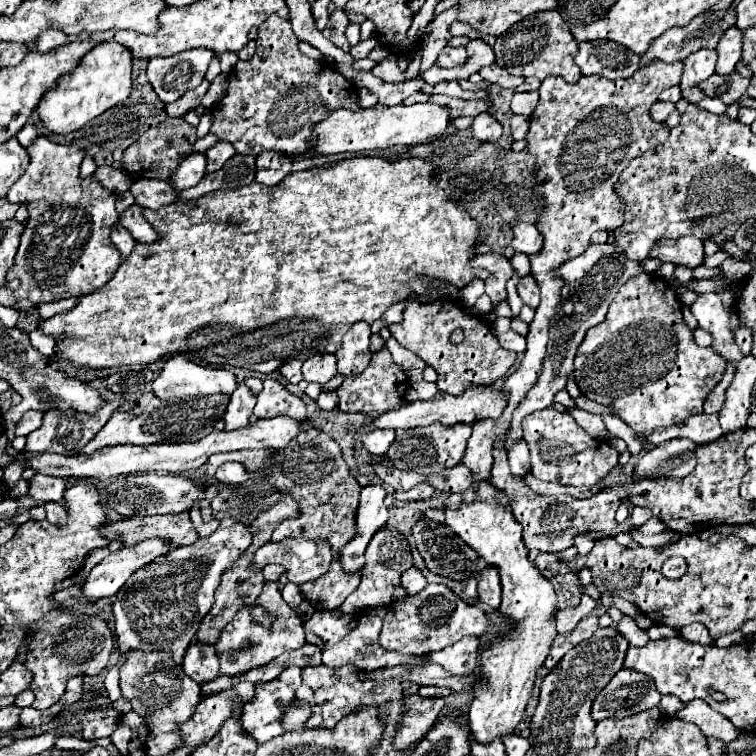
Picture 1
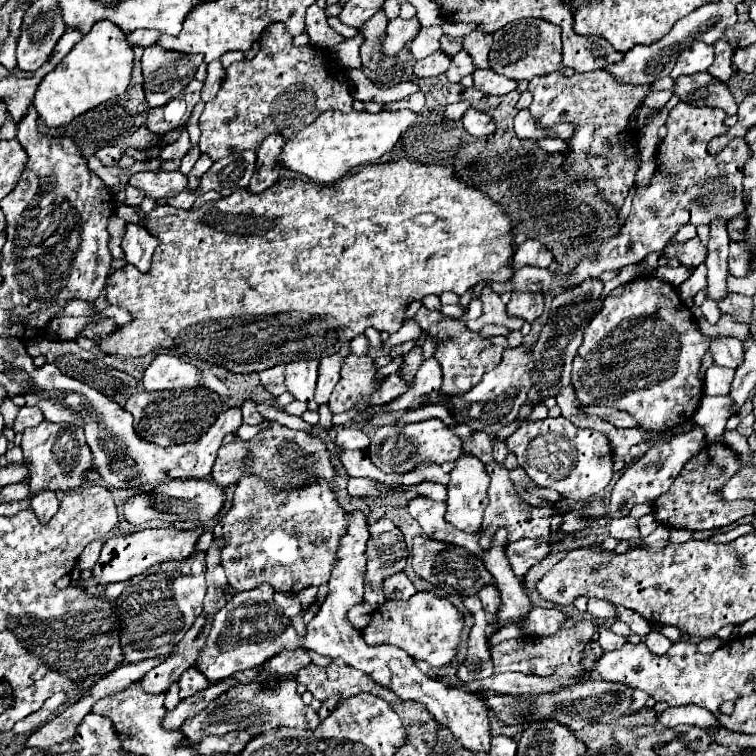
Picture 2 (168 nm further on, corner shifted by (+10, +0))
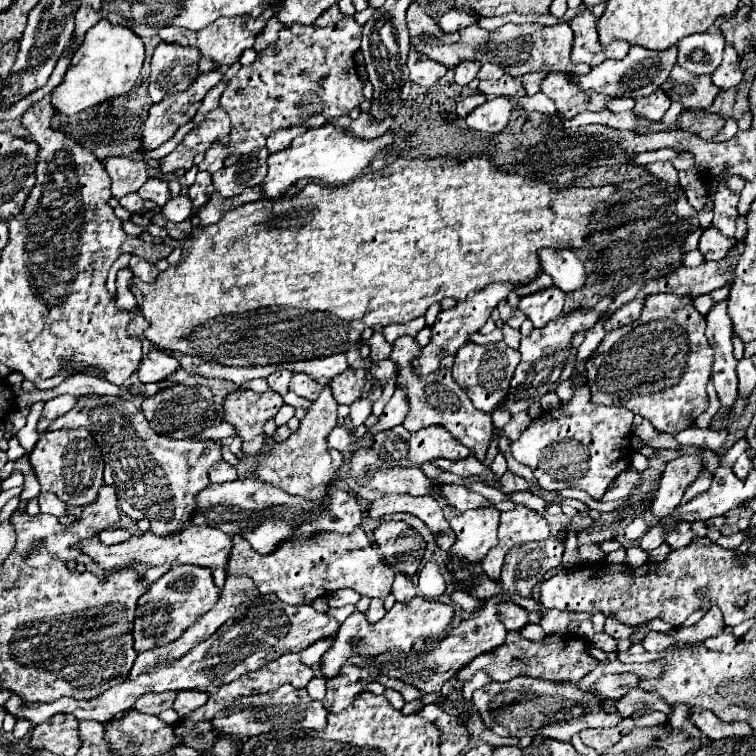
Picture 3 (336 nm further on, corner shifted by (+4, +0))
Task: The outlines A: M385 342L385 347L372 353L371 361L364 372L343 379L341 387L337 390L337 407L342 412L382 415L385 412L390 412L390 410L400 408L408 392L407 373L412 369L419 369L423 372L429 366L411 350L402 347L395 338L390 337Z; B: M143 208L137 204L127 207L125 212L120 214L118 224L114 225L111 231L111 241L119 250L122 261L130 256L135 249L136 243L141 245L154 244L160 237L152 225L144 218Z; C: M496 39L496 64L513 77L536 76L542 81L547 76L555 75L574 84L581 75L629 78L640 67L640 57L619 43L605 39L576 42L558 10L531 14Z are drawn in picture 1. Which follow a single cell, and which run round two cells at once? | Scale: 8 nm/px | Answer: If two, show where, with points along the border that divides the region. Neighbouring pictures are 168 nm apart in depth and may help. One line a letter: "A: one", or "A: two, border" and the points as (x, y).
A: two, border (385, 347), (391, 358), (407, 372)
B: two, border (118, 223), (128, 233), (135, 243)
C: two, border (577, 42), (577, 50), (573, 61), (581, 74)

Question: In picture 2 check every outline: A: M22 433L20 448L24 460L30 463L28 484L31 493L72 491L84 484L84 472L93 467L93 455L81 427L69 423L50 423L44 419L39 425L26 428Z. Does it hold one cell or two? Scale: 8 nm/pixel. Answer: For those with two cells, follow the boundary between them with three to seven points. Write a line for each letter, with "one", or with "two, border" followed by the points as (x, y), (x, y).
A: one

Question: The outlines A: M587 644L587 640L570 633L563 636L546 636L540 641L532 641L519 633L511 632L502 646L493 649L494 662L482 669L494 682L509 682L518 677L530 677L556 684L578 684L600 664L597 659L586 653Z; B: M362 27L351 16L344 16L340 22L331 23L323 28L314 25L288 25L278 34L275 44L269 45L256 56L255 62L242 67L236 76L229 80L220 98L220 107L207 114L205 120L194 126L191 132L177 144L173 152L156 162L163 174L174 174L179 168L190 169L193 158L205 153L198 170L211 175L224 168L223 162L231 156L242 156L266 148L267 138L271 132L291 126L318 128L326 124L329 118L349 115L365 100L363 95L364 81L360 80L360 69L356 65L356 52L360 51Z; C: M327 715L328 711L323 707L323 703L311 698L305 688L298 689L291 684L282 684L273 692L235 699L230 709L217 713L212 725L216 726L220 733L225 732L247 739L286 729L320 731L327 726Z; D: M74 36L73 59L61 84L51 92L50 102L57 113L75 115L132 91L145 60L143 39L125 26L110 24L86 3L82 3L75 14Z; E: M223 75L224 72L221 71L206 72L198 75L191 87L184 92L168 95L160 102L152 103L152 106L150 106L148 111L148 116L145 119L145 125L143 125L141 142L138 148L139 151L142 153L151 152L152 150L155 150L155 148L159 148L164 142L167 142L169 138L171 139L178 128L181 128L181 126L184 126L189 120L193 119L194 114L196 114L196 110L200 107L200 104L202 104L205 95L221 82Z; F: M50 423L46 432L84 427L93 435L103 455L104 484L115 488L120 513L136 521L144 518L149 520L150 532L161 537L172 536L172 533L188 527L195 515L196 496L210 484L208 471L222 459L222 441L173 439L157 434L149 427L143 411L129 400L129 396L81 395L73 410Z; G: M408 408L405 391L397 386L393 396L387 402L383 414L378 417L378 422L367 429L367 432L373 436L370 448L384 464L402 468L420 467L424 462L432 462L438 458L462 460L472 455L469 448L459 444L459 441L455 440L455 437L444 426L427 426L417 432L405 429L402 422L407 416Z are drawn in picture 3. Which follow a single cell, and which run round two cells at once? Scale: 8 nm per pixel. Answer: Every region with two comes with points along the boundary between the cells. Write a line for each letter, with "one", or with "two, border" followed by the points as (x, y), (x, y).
A: one
B: two, border (220, 106), (229, 118), (229, 136), (226, 142), (217, 140), (205, 152)
C: one
D: two, border (102, 17), (85, 33), (76, 51)
E: one
F: one
G: two, border (401, 425), (395, 425), (389, 429), (379, 431), (373, 437)

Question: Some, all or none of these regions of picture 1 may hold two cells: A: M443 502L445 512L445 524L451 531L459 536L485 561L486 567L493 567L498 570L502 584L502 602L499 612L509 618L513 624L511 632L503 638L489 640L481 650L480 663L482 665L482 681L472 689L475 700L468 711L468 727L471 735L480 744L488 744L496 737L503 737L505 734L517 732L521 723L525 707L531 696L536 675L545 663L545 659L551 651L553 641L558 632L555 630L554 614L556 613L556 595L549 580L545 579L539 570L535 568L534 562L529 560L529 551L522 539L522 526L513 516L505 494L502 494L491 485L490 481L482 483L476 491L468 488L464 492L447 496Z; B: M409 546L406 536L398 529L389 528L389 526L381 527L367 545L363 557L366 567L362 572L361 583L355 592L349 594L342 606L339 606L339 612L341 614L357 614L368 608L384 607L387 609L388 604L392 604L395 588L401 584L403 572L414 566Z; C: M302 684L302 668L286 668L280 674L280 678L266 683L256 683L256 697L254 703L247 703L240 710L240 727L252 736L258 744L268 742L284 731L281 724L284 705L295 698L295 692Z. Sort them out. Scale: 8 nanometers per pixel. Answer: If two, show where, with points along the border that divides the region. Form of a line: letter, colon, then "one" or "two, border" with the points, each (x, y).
A: one
B: one
C: one

